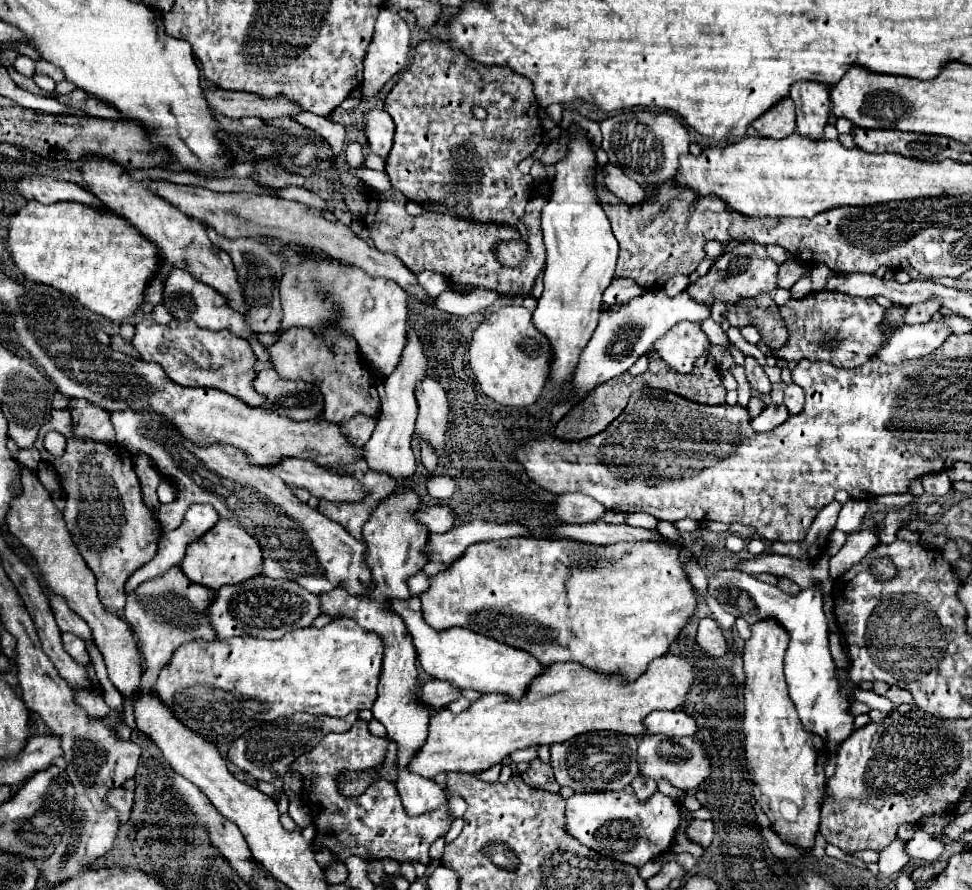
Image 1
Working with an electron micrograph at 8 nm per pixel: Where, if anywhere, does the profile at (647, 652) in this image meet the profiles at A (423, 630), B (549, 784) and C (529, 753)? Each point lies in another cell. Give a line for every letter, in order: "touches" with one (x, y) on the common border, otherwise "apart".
A: touches (478, 633)
B: apart
C: apart

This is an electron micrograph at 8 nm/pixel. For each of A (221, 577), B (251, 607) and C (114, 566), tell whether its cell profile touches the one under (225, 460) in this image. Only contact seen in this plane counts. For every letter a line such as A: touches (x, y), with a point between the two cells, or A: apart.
A: touches (250, 535)
B: touches (291, 580)
C: touches (124, 448)

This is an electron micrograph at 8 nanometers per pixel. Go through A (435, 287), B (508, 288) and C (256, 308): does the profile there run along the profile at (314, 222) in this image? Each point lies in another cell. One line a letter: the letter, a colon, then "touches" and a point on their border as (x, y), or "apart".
A: touches (421, 286)
B: touches (398, 259)
C: touches (237, 238)

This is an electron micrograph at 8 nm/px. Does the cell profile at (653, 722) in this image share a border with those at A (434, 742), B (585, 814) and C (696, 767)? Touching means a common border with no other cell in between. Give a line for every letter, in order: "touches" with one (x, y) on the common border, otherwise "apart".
A: touches (658, 710)
B: apart
C: touches (668, 735)

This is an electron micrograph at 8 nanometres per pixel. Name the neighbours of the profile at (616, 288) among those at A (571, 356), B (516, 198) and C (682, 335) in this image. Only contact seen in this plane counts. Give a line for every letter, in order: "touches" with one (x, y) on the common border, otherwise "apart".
A: touches (604, 291)
B: apart
C: apart

